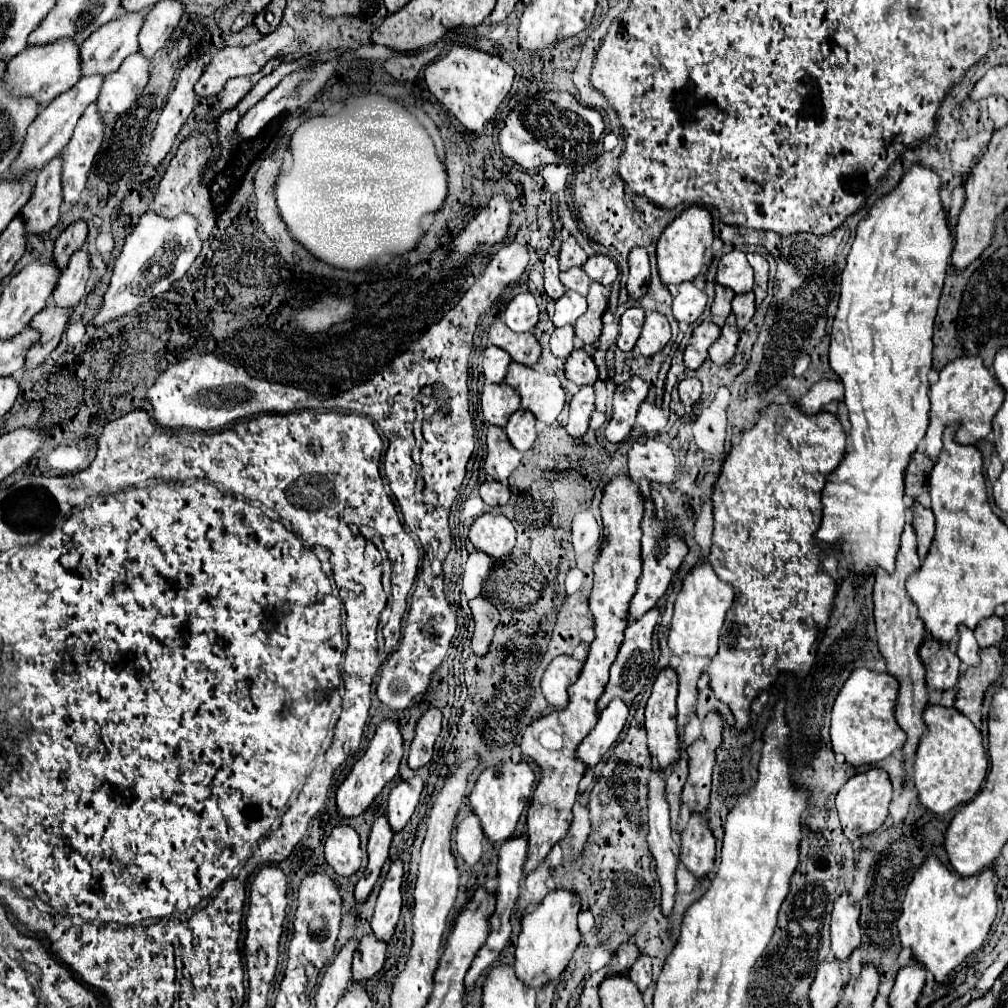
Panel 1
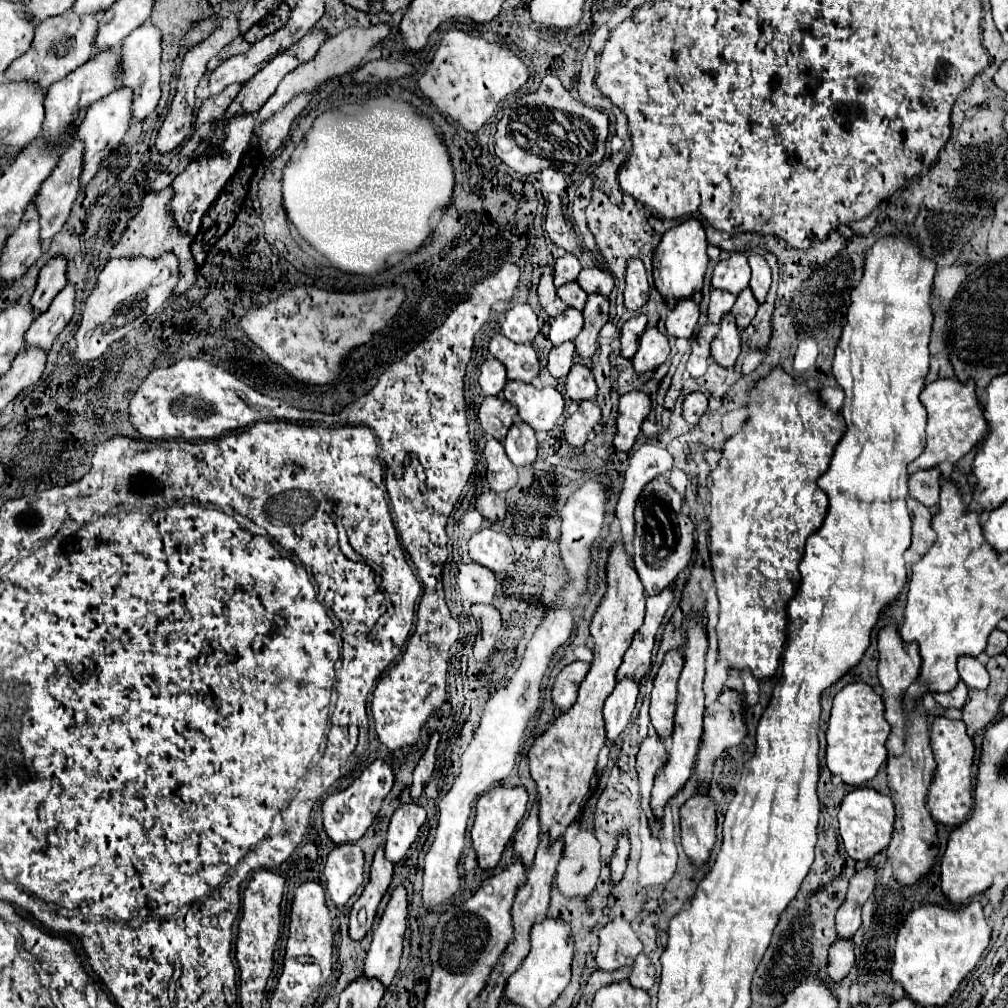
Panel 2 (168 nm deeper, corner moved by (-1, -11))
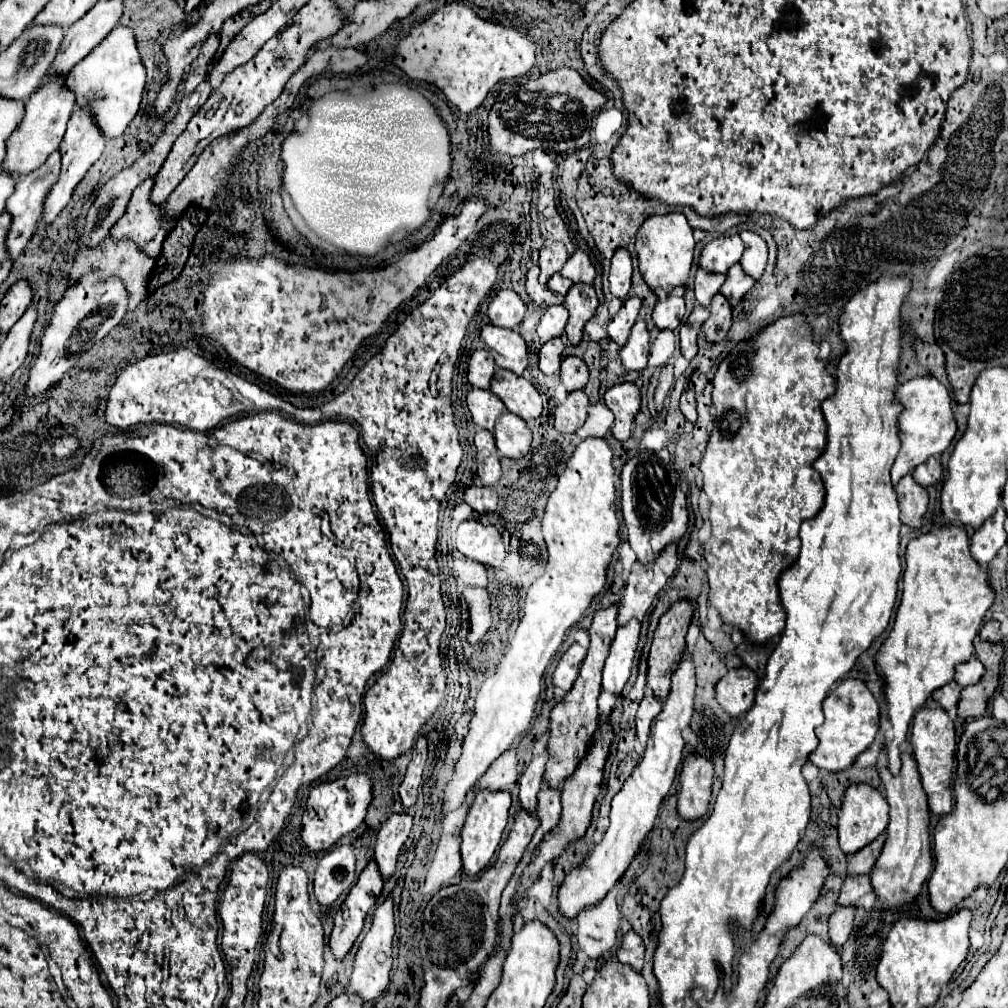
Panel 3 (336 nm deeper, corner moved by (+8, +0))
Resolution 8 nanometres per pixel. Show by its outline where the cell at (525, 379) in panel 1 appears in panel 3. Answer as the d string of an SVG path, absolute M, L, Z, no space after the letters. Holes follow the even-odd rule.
M497 369L491 379L491 391L505 403L505 407L525 421L541 415L541 395L533 383L507 369Z

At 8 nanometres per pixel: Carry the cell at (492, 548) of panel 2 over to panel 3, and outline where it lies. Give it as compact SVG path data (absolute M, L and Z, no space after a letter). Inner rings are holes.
M469 519L459 525L457 549L465 557L489 567L499 567L505 559L505 545L501 533L493 525L483 525L477 519Z

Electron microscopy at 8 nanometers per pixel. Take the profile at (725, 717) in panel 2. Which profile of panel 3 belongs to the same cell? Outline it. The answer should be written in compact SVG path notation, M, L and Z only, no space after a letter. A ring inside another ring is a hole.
M749 667L729 669L717 683L717 701L729 715L743 715L749 711L757 687L757 675Z

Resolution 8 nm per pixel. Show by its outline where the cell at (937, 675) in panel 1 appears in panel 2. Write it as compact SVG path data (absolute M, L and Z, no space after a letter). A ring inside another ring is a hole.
M960 680L958 686L946 694L940 694L940 692L934 692L932 694L934 700L944 706L944 708L962 708L964 702L966 702L966 696L968 696L968 686Z

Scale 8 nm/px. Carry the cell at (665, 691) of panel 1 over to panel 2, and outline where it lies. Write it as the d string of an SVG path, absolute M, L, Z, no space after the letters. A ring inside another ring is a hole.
M670 650L654 678L652 690L652 704L650 704L650 720L660 734L660 740L668 740L672 736L672 718L676 708L676 682L682 672L682 652Z

